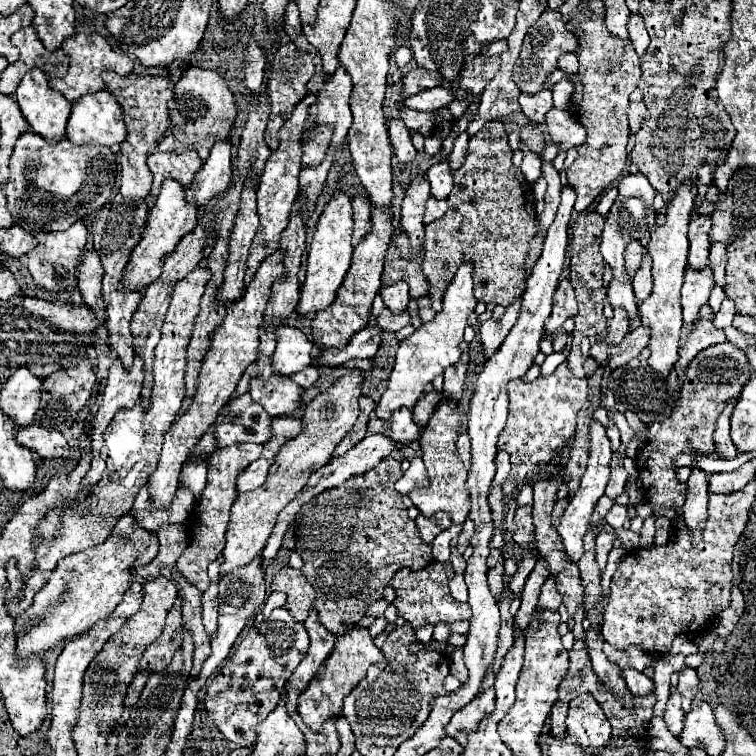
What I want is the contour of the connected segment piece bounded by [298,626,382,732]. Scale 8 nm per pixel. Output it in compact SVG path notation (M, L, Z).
M350 628L346 634L336 636L336 644L334 650L330 654L330 658L326 660L326 668L324 674L320 674L298 698L298 714L300 718L306 722L306 726L312 732L322 732L322 724L326 720L334 720L338 716L342 716L342 704L344 698L354 690L354 686L366 676L368 668L376 662L382 660L382 650L376 648L374 640L370 638L366 628Z

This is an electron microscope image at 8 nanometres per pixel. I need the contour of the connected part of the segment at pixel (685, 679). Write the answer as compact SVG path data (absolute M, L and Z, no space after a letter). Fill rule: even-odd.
M684 668L680 672L680 680L678 680L678 692L682 694L682 708L686 712L690 712L690 704L692 704L692 698L696 696L698 692L698 674L696 670L692 668Z

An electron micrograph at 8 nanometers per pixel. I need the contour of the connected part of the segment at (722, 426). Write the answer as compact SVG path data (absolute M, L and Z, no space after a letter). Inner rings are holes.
M728 402L724 412L718 418L718 426L714 432L714 452L718 454L718 458L724 458L724 460L738 456L738 452L730 440L730 414L732 414L732 410L734 410L734 402Z

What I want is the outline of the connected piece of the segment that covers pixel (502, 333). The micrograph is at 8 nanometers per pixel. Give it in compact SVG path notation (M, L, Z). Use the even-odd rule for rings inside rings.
M514 300L514 304L506 306L506 312L502 316L502 320L486 320L482 326L480 326L480 338L482 338L482 346L484 346L484 354L486 358L490 358L502 344L502 340L508 336L510 328L514 326L514 320L518 318L518 312L520 312L520 300Z

